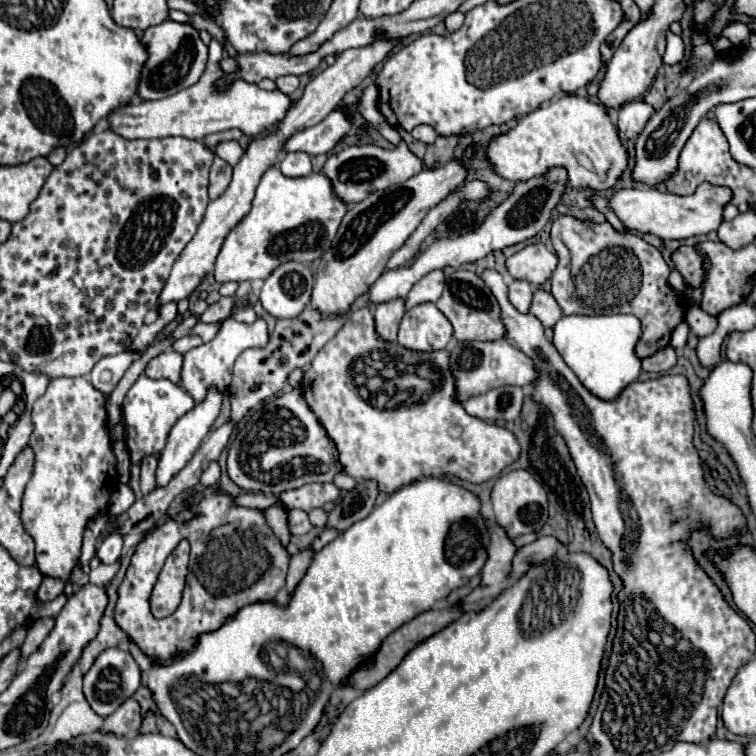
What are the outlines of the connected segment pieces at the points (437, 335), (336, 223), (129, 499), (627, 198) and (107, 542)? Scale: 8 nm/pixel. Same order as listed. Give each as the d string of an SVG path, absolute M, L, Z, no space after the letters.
M417 304L405 312L399 326L399 344L411 350L433 352L451 342L451 322L437 310L435 304Z
M269 168L261 176L251 212L223 242L215 262L215 280L265 280L283 262L313 262L321 258L327 244L333 242L345 212L349 212L349 206L333 196L333 184L325 174L319 172L301 178L287 178L279 168Z
M119 484L119 488L111 494L111 506L109 506L109 512L115 514L115 516L119 516L119 514L123 514L133 502L135 502L133 490L131 490L129 486L125 486L125 484Z
M701 184L693 196L677 196L671 192L661 192L657 188L621 188L611 198L611 208L627 228L639 232L655 234L663 240L685 240L691 236L705 236L717 230L723 222L723 210L731 202L733 192L729 188L717 188L717 184Z
M111 532L109 536L105 536L99 546L97 546L97 558L105 564L113 564L119 560L121 556L121 548L123 548L123 536L119 532Z

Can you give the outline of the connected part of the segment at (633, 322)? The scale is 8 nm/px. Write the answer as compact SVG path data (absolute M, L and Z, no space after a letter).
M611 314L611 316L561 316L561 320L553 328L553 346L565 360L565 364L577 374L581 384L591 390L595 396L603 400L613 400L619 392L633 380L637 380L641 372L641 360L635 354L635 344L641 338L641 322L633 314Z

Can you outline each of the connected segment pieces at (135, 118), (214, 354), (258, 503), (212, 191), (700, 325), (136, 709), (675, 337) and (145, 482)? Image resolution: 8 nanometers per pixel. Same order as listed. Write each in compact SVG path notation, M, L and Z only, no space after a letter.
M213 38L209 44L209 62L207 70L201 76L201 80L173 96L167 96L163 100L149 100L141 104L125 104L117 110L113 110L107 116L109 130L119 134L125 140L135 138L165 138L165 136L183 136L193 140L203 140L209 134L239 128L247 136L257 136L263 130L269 130L279 120L283 120L285 112L291 106L291 100L287 94L275 90L267 92L261 90L257 84L247 84L243 80L235 80L229 90L217 92L213 88L215 80L221 78L225 72L219 68L221 60L221 44Z
M229 316L225 322L221 322L221 328L211 342L201 344L189 350L187 354L183 354L181 386L195 398L195 402L201 402L205 398L205 392L209 386L217 386L221 392L225 392L231 382L231 370L233 370L233 362L237 360L237 356L245 352L247 348L263 348L267 342L269 342L269 332L267 332L265 320L259 318L253 324L245 324Z
M241 494L241 496L237 496L237 504L247 506L247 508L261 508L261 510L265 510L273 504L281 504L281 508L287 510L287 506L281 502L281 498L265 496L265 494Z
M217 156L209 172L209 198L215 200L217 196L221 196L229 182L231 182L231 166Z
M691 306L691 332L697 338L713 334L717 328L717 318L705 314L699 306Z
M135 698L125 700L115 714L105 718L105 724L101 730L105 732L113 732L117 736L135 736L141 728L141 706Z
M683 320L683 322L677 324L677 328L671 332L671 346L673 346L673 348L683 348L685 342L687 342L687 334L689 334L689 328L687 328L687 322Z
M145 456L141 460L141 492L149 494L155 488L155 468L157 468L157 456Z

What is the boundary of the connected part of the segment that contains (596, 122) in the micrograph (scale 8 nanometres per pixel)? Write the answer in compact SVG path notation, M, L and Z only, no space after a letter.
M581 96L551 100L519 118L513 130L489 142L487 156L495 164L495 172L507 180L525 182L533 176L545 176L545 172L551 172L553 168L565 168L567 190L589 188L591 192L617 186L621 174L629 166L629 152L621 144L617 126L605 108Z

